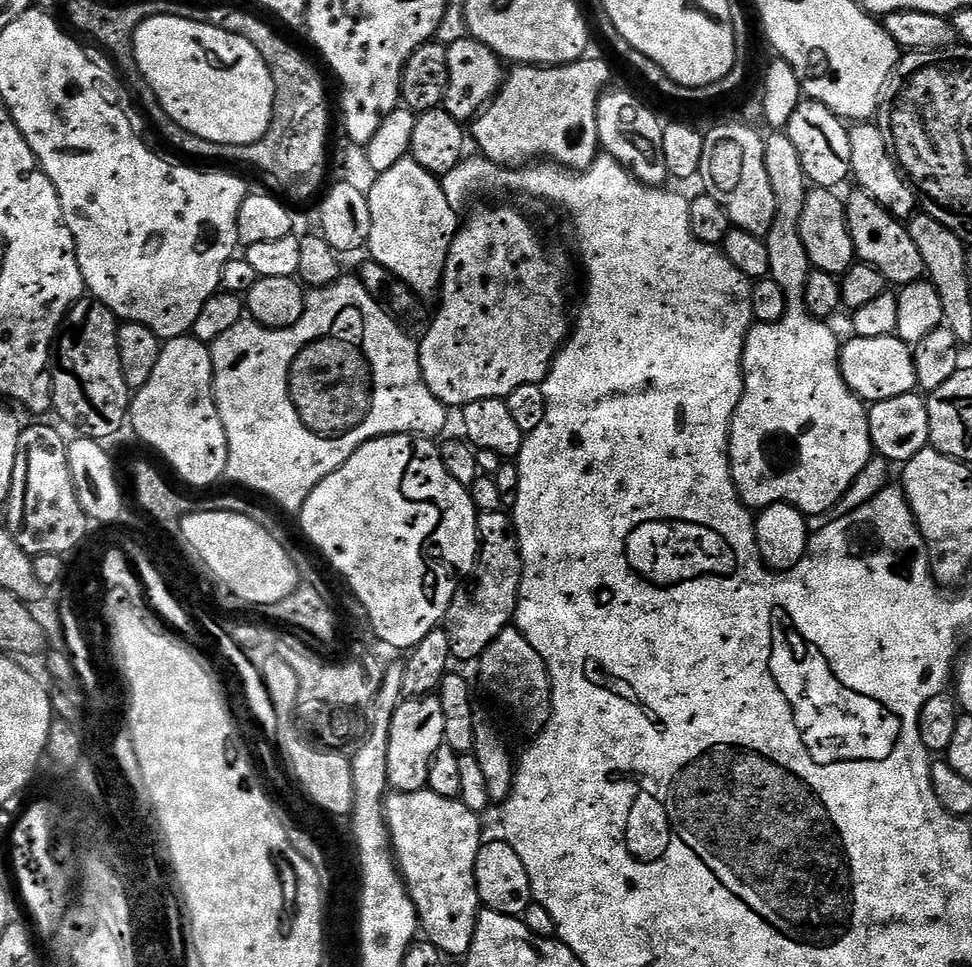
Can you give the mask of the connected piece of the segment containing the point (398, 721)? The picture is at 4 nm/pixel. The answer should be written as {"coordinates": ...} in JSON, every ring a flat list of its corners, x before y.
{"coordinates":[[439,695,418,696,401,699,398,710,394,710,394,718,390,722,390,742,386,750,386,774,388,787,392,792,423,792,428,787,430,778,430,758,438,754,446,734,446,716,442,714,442,702]]}

